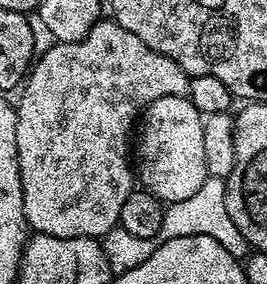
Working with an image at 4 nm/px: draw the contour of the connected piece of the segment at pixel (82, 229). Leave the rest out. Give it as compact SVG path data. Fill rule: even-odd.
M99 20L92 29L80 40L75 42L54 42L46 51L37 55L36 61L31 65L30 73L26 75L21 87L22 95L16 98L18 119L16 120L16 152L20 164L20 184L24 192L24 216L27 227L31 231L60 236L61 238L96 238L101 239L103 234L114 229L120 220L120 208L124 208L124 200L136 189L136 174L130 171L130 129L135 129L140 115L146 107L164 96L186 96L190 92L191 75L176 64L168 56L148 48L140 36L132 36L128 28L113 20Z

